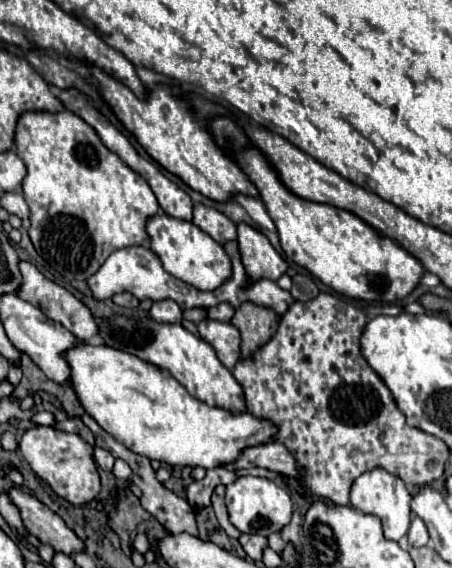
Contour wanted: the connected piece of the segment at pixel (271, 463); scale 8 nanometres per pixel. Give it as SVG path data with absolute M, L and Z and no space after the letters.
M261 443L255 447L245 447L239 457L231 463L225 463L227 469L251 469L251 467L265 467L283 475L299 477L299 469L295 465L295 459L283 445L279 443Z

